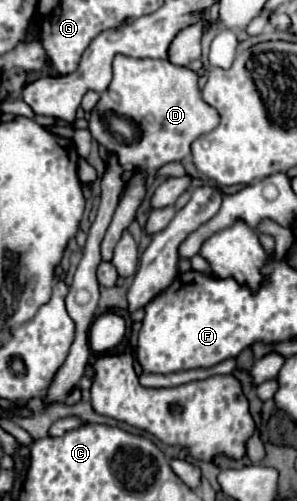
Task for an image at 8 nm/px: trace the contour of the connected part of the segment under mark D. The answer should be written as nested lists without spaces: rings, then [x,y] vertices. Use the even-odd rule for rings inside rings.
[[[117,54],[113,60],[113,80],[109,88],[101,94],[95,110],[91,110],[89,114],[89,132],[93,140],[107,152],[117,154],[117,162],[121,166],[139,166],[143,170],[157,170],[163,164],[179,162],[185,156],[189,156],[191,142],[219,126],[219,114],[213,106],[209,106],[203,100],[197,84],[199,76],[179,80],[183,76],[187,78],[197,74],[185,66],[175,66],[169,60],[137,60]],[[121,116],[133,120],[139,126],[139,142],[125,144],[125,138],[119,132],[115,132],[113,118]],[[155,132],[157,144],[153,138]]]

